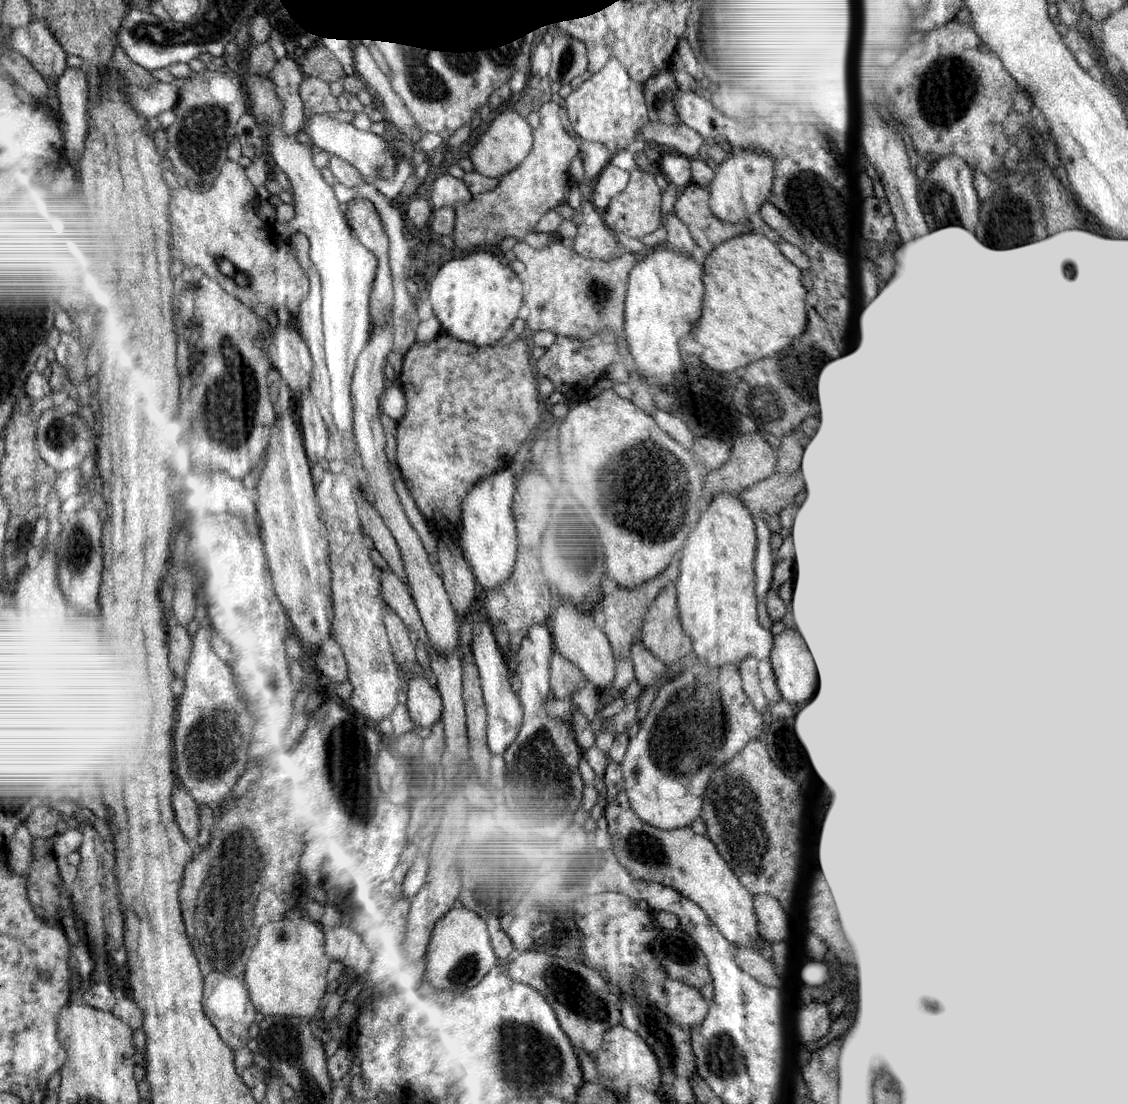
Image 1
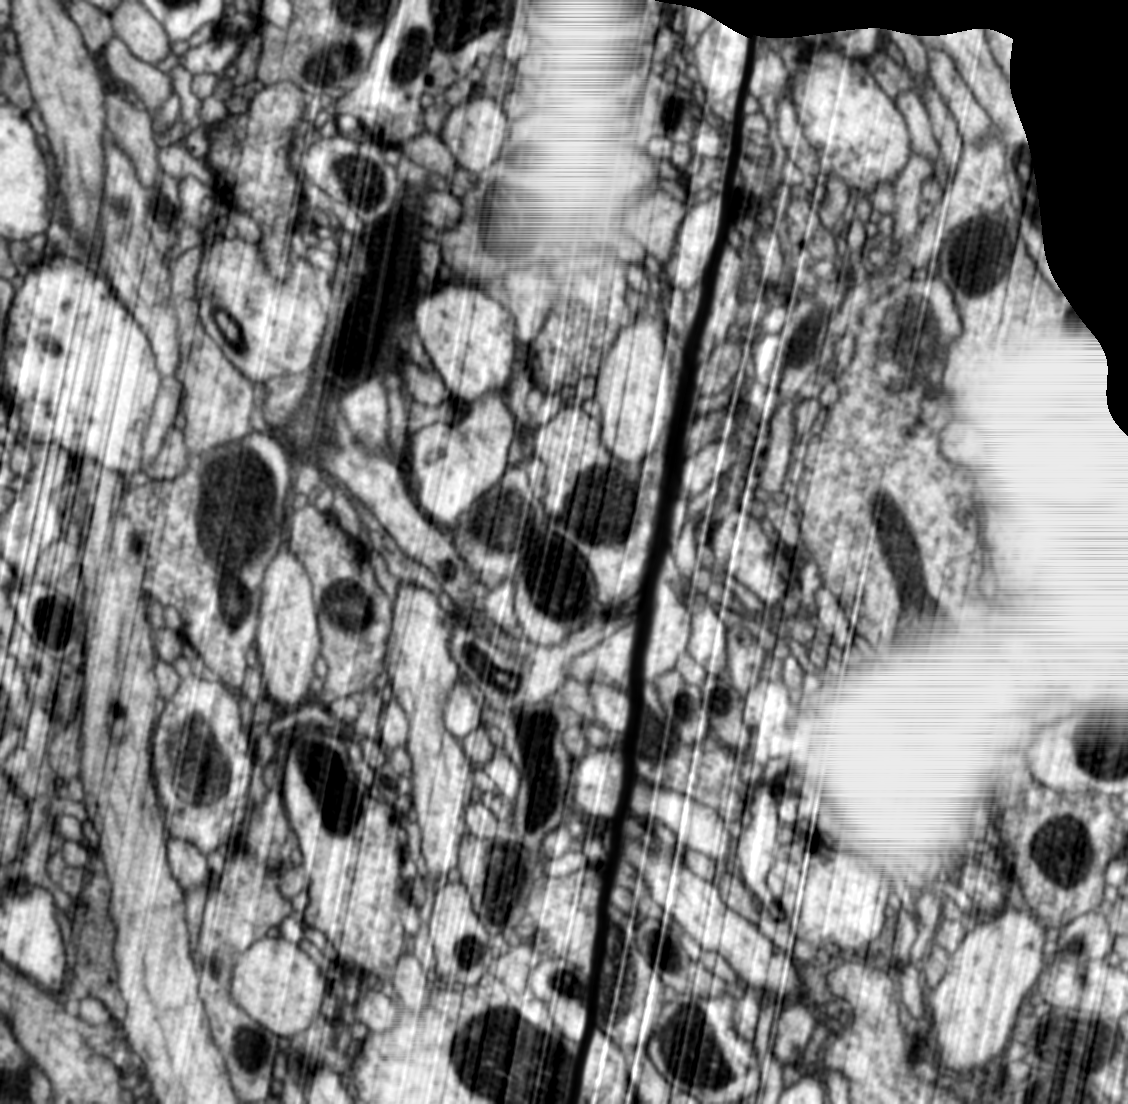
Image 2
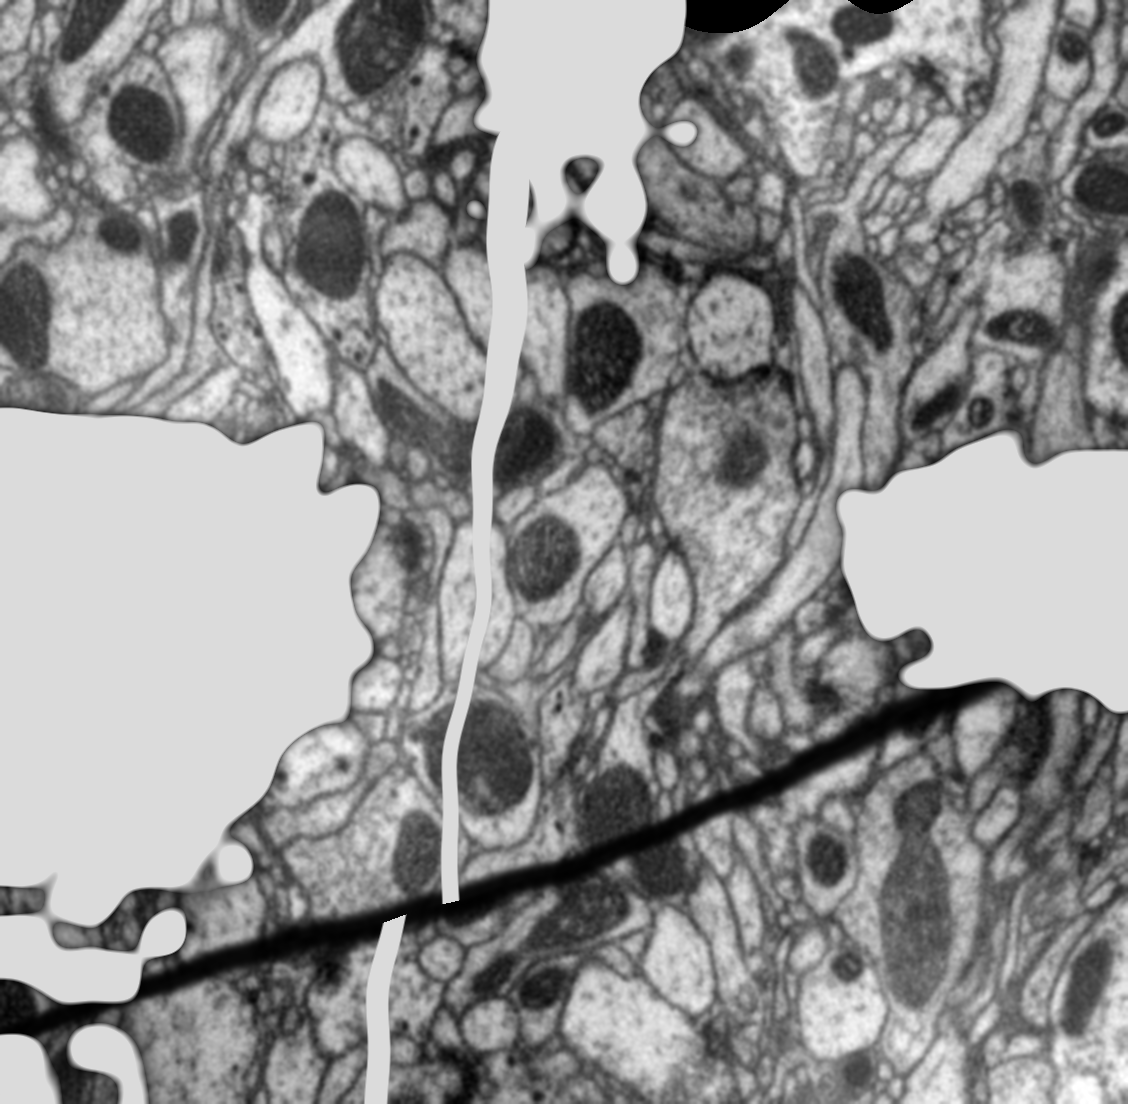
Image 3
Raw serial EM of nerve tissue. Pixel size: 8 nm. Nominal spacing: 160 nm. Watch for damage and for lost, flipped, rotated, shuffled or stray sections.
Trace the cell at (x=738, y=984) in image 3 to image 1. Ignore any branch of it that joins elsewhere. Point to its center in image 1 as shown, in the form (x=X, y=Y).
(x=433, y=900)

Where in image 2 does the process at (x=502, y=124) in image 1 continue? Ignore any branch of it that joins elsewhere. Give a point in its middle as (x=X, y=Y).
(x=473, y=131)

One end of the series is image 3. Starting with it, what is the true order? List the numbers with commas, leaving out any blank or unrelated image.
3, 1, 2

